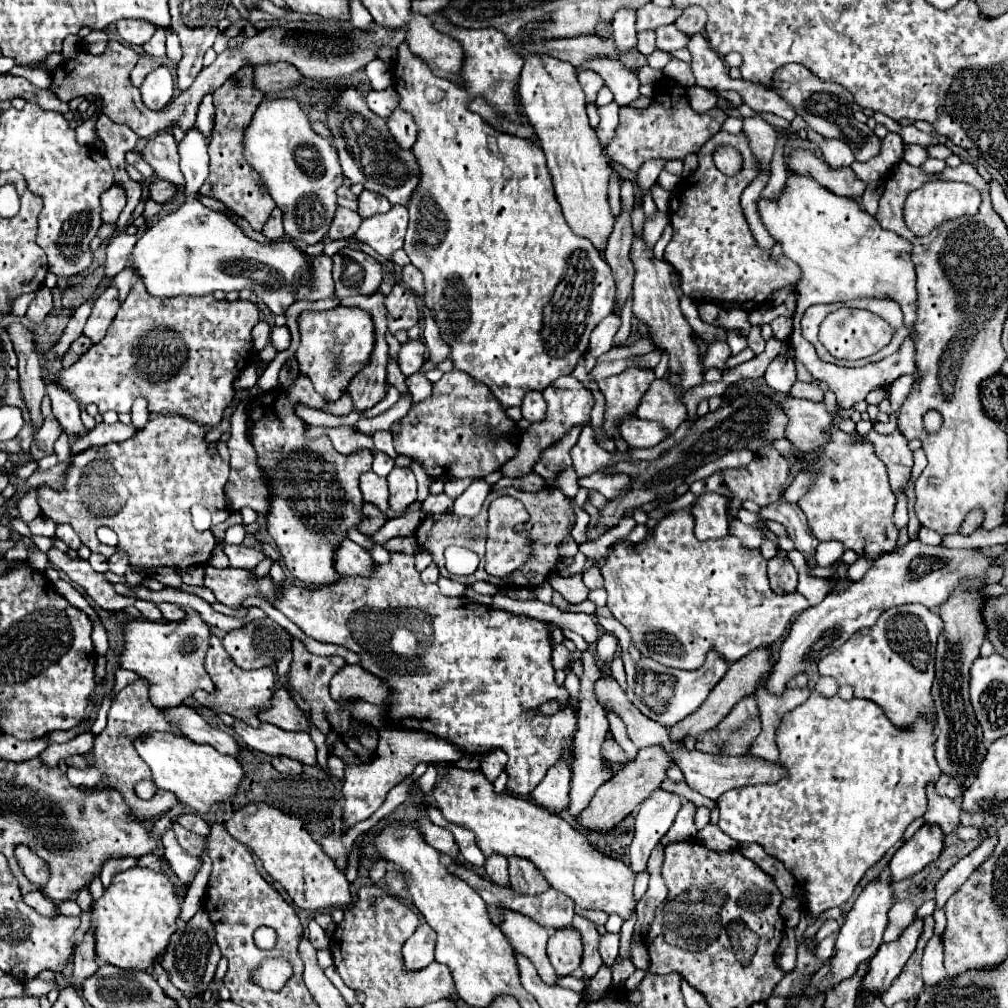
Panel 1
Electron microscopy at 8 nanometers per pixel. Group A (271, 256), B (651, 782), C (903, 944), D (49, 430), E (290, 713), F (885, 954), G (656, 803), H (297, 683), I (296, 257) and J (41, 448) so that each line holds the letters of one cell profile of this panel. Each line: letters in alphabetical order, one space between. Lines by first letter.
A I
B
C F
D J
E
G
H

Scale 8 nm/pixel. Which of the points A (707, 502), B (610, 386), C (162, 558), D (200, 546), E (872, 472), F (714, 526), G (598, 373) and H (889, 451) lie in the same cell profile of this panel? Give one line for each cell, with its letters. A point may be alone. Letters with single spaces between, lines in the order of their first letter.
A F
B
C D
E
G
H

